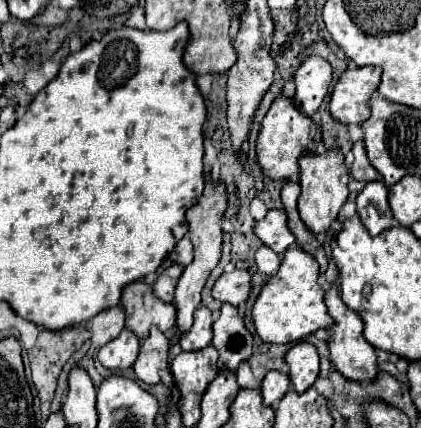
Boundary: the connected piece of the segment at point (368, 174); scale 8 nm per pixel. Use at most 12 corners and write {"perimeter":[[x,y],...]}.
{"perimeter":[[362,141],[352,147],[350,175],[358,181],[378,181],[380,173],[366,157]]}

